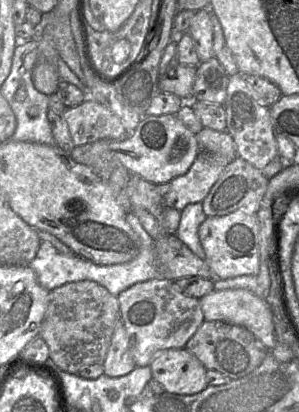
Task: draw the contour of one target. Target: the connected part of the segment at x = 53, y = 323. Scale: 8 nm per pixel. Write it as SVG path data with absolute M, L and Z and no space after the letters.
M82 280L78 282L70 282L66 283L58 288L55 288L49 292L49 302L48 302L48 307L39 331L39 336L44 339L46 344L49 347L49 358L62 370L72 373L72 374L78 374L79 371L92 364L103 364L110 343L112 339L112 335L114 333L114 329L116 324L118 323L120 319L120 311L119 311L119 304L118 304L118 299L116 296L112 295L105 287L102 285L98 284L95 281L90 281L90 280Z

